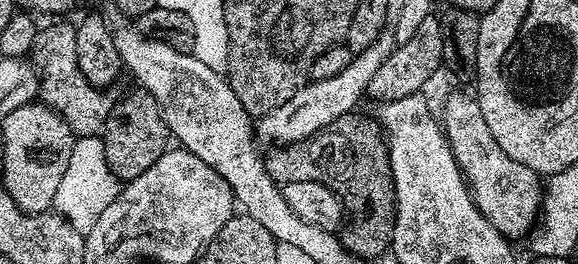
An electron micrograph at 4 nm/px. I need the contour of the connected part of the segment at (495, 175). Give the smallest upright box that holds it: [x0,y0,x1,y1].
[441,91,544,241]

